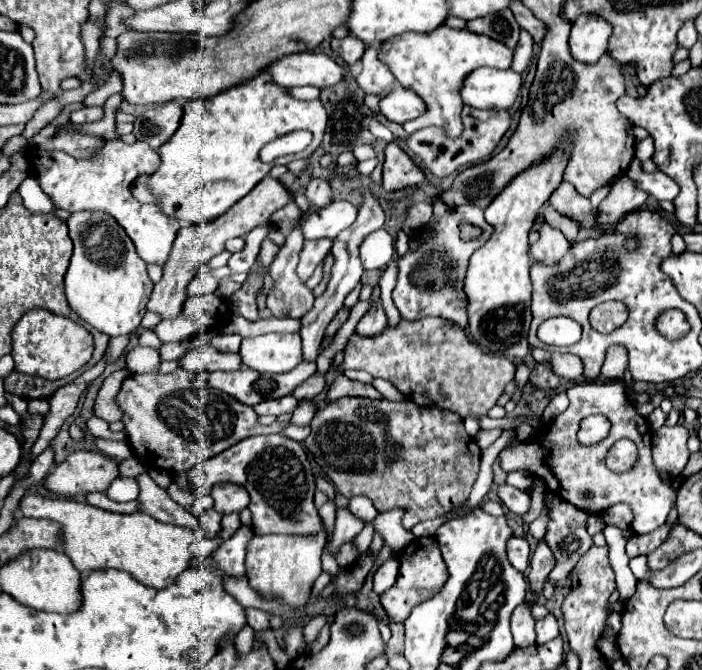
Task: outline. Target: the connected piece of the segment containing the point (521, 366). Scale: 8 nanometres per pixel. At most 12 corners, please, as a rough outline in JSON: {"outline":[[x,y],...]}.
{"outline":[[516,363],[516,383],[518,391],[514,401],[520,399],[522,387],[528,381],[530,367],[526,363]]}

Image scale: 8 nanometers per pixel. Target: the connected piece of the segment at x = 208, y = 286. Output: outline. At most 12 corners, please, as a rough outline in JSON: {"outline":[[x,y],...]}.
{"outline":[[198,273],[190,285],[188,295],[214,293],[218,279],[208,273]]}

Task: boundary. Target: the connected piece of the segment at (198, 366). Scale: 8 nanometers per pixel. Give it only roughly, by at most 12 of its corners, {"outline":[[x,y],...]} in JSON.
{"outline":[[208,345],[186,351],[178,365],[192,373],[236,371],[240,357]]}

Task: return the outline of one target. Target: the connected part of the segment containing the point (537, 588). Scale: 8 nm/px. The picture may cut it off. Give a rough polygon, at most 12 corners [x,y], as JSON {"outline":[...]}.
{"outline":[[544,539],[538,541],[530,561],[530,587],[542,593],[554,555]]}

